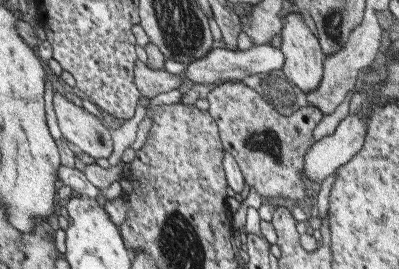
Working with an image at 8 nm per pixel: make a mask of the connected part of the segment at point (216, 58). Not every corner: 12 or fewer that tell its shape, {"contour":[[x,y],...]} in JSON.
{"contour":[[216,44],[186,64],[191,83],[235,82],[280,70],[270,44],[243,51]]}

